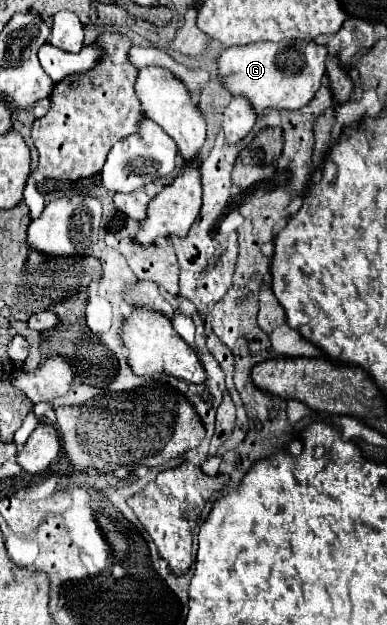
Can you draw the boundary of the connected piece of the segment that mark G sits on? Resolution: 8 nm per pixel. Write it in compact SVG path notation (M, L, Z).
M284 40L284 42L256 42L248 46L230 46L218 58L218 74L222 86L232 96L246 98L254 112L260 116L264 110L298 110L306 106L320 88L320 80L326 74L326 58L328 50L322 44L310 40Z

